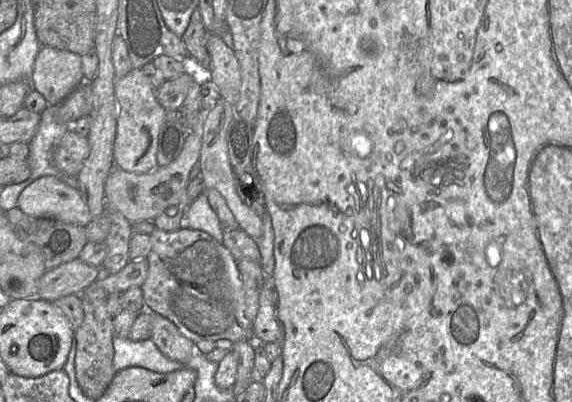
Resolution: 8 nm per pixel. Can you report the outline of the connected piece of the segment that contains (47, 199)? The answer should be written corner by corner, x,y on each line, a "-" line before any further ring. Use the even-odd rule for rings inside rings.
43,176
19,195
17,207
35,218
51,218
86,227
93,219
79,190
54,176

